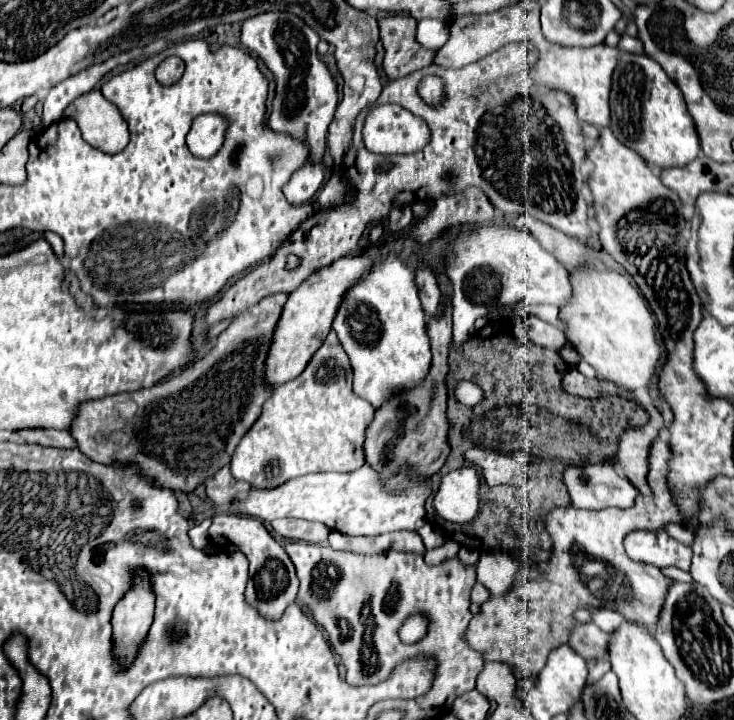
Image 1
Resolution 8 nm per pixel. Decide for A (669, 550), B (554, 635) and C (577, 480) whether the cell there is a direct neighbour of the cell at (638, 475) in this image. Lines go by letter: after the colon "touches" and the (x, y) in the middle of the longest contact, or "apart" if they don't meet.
A: apart
B: touches (649, 467)
C: touches (627, 478)

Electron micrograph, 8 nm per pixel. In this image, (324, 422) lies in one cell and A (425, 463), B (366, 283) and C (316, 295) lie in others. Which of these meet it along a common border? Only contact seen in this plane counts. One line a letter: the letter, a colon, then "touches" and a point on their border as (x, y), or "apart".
A: touches (365, 437)
B: touches (353, 372)
C: touches (306, 364)

